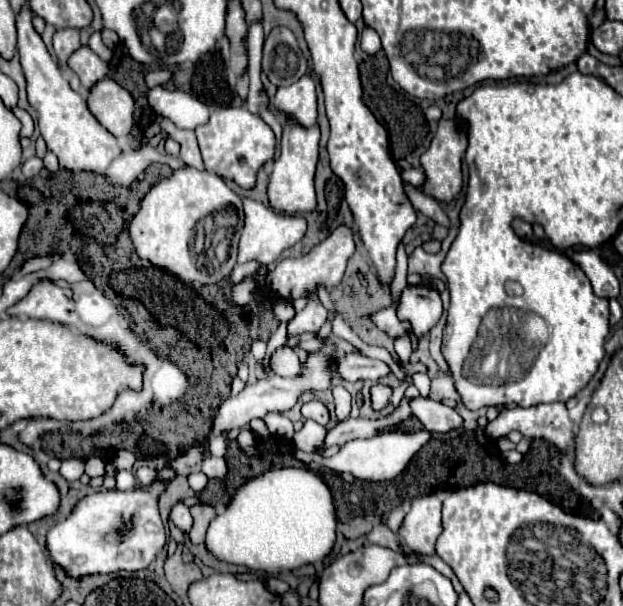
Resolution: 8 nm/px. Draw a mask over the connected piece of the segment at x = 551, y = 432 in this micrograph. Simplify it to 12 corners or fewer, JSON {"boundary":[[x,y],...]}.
{"boundary":[[564,402],[502,408],[484,428],[520,430],[516,450],[536,438],[572,452],[574,422]]}

